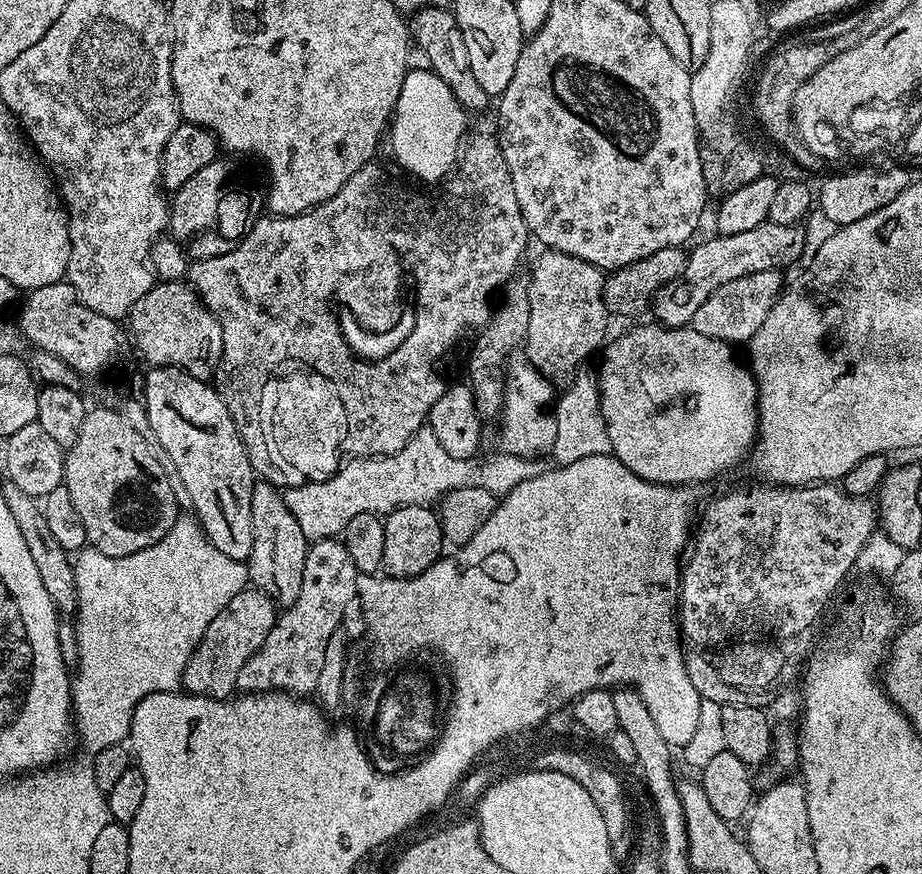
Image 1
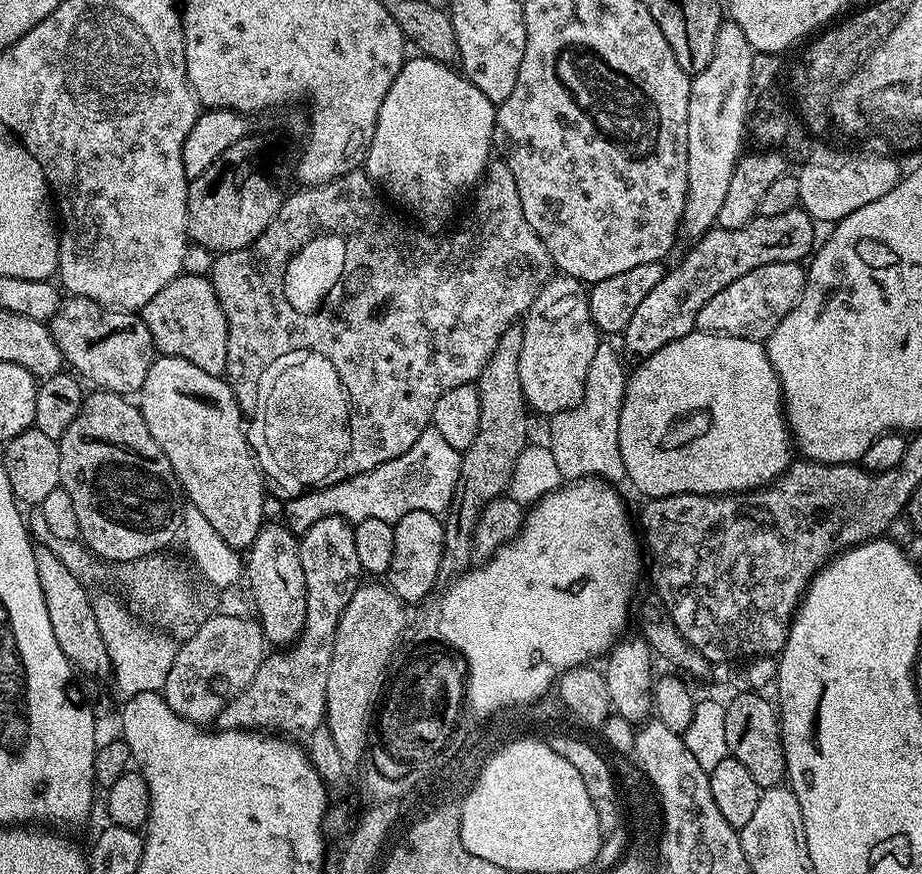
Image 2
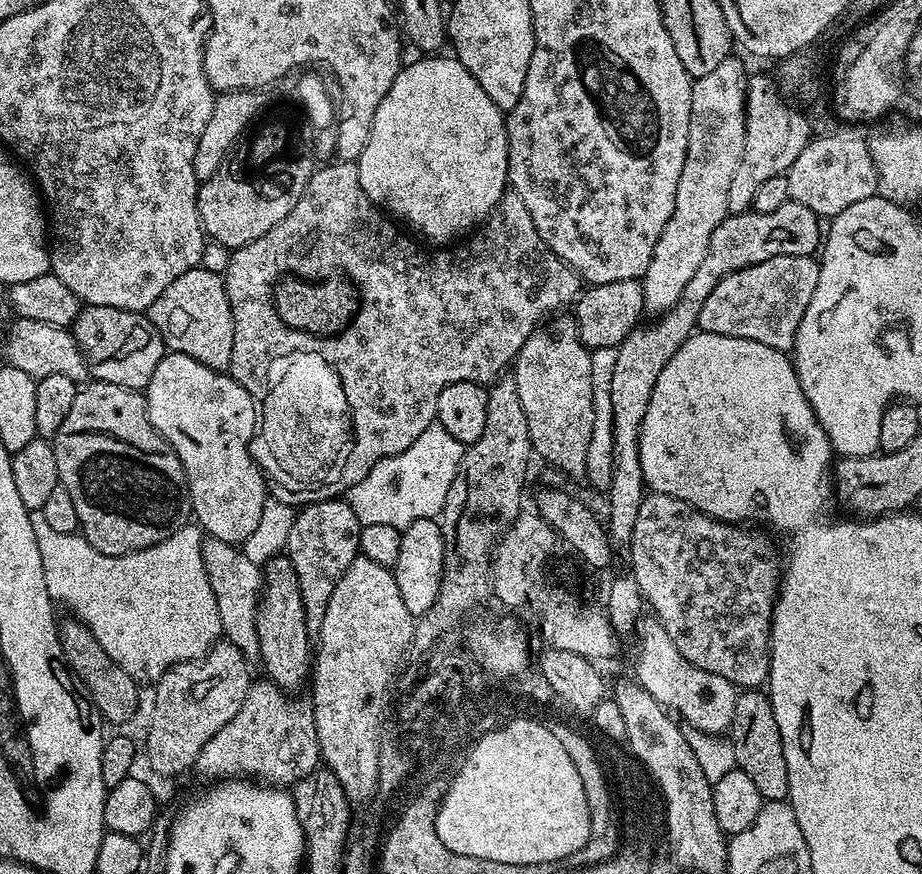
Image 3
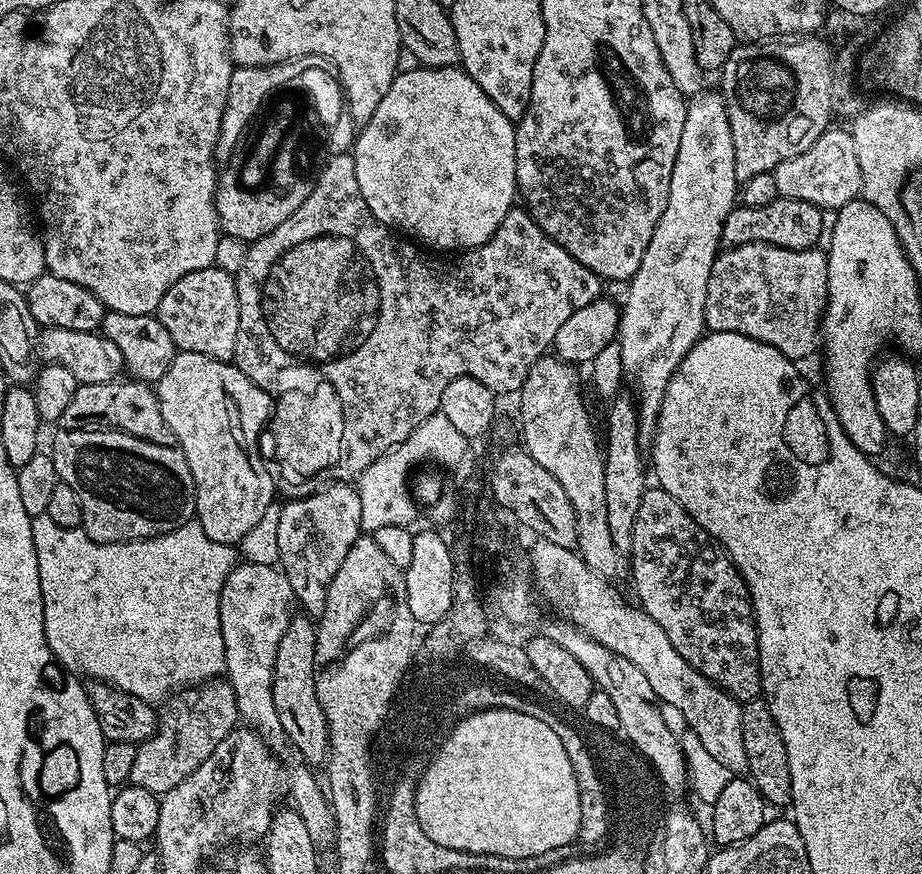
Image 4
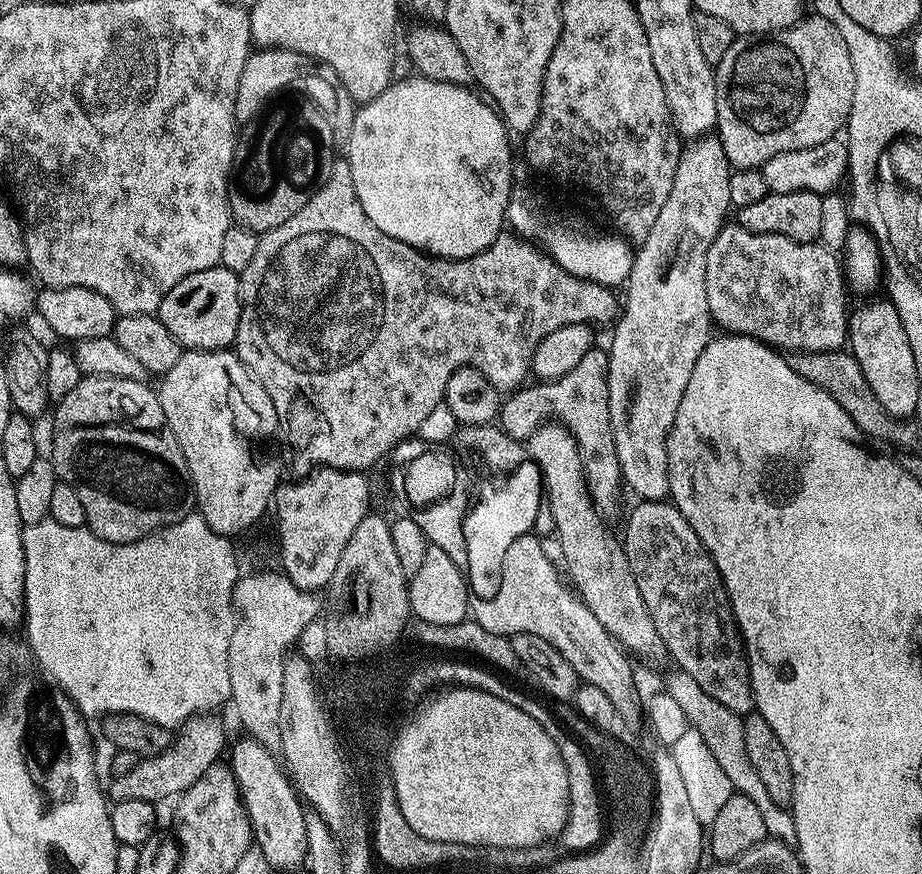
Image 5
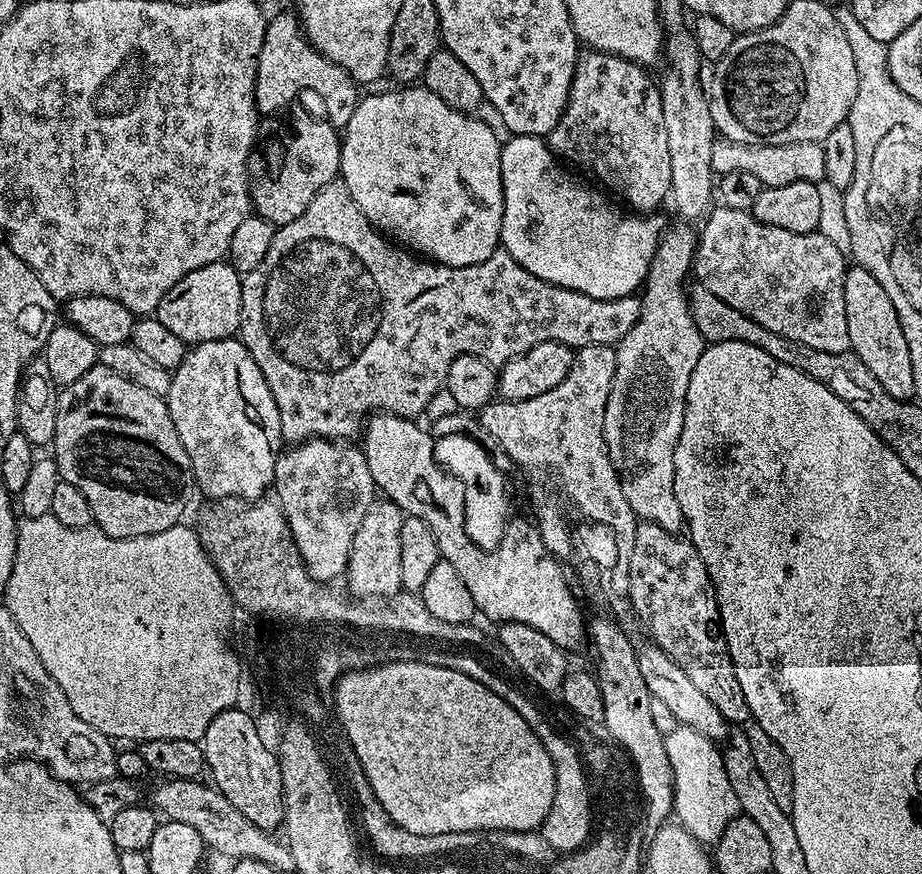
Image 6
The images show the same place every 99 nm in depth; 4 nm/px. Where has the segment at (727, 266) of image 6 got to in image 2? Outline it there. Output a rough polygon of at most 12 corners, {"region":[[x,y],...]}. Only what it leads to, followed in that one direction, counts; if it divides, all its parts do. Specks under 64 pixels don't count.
{"region":[[774,262],[718,290],[696,327],[767,341],[800,301],[803,263]]}

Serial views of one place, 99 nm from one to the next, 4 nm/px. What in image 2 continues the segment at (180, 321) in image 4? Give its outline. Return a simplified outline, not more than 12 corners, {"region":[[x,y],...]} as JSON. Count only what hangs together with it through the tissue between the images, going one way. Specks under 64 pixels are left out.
{"region":[[175,276],[142,315],[159,355],[224,376],[208,276]]}

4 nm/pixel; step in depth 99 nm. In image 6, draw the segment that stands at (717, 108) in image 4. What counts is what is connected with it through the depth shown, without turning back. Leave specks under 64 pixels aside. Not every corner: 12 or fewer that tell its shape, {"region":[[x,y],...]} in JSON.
{"region":[[668,230],[615,345],[604,437],[641,521],[679,533],[674,450],[706,347],[695,231]]}

